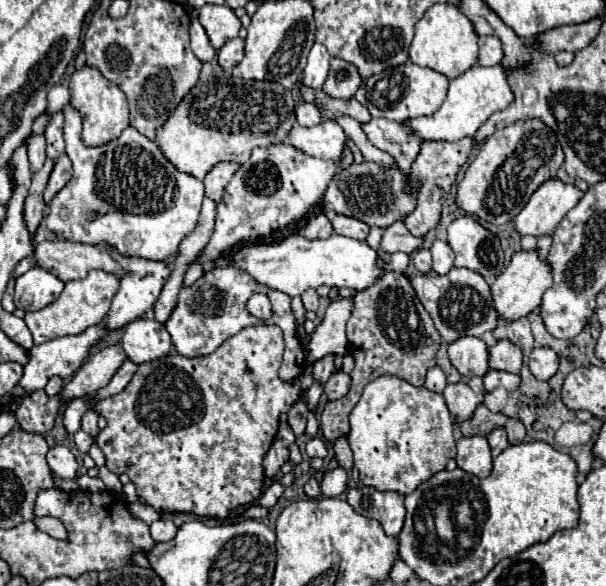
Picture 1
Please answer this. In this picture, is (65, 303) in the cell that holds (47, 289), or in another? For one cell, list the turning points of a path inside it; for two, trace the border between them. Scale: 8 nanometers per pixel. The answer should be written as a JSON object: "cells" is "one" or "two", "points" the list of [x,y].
{"cells":"two","points":[[27,312],[40,311],[49,303],[52,303],[63,291],[65,282]]}

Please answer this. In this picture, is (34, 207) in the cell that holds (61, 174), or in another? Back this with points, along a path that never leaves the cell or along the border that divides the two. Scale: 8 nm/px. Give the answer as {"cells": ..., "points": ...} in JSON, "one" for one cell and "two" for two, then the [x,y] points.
{"cells":"two","points":[[47,205],[45,203],[43,195],[51,171],[53,170],[54,162]]}

